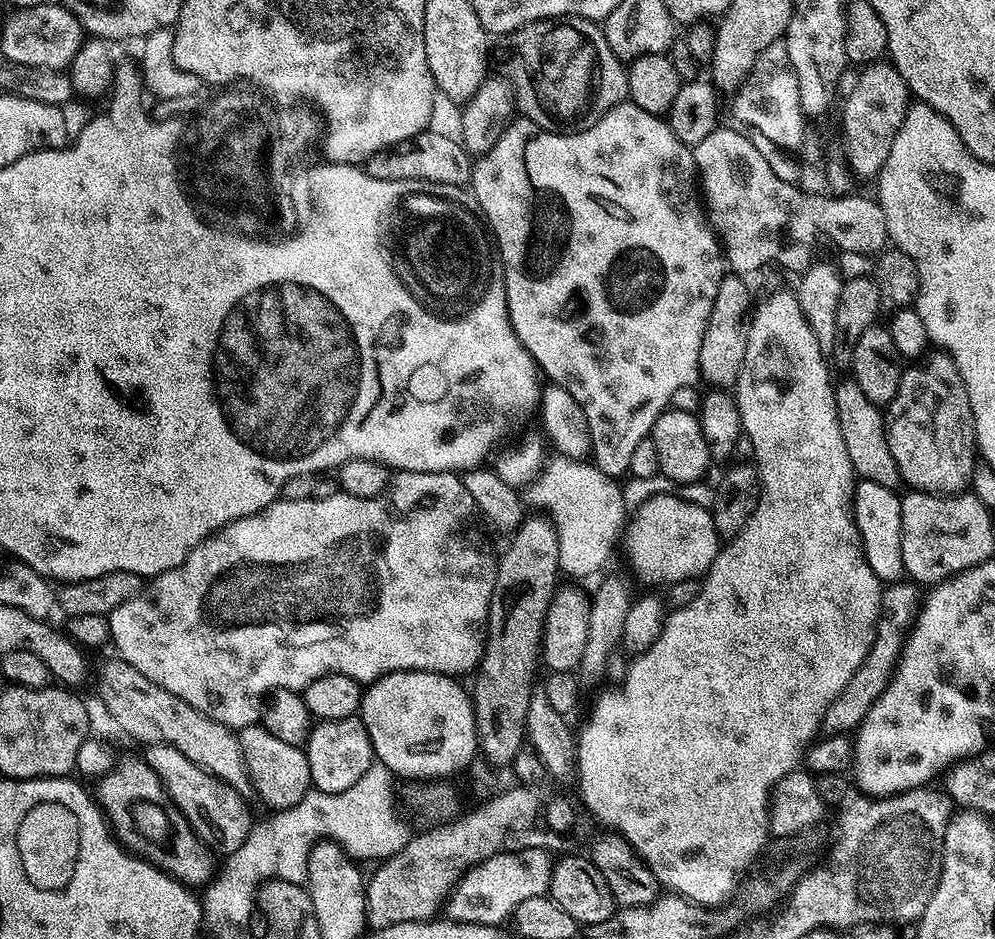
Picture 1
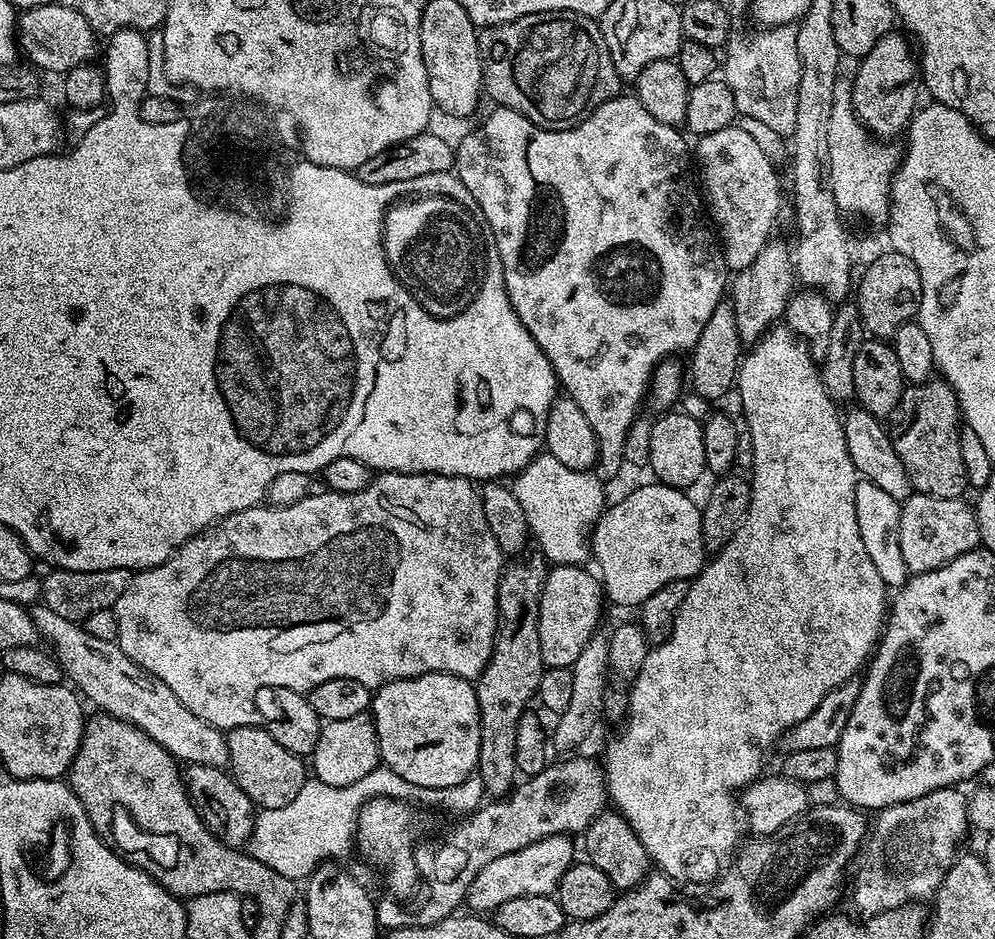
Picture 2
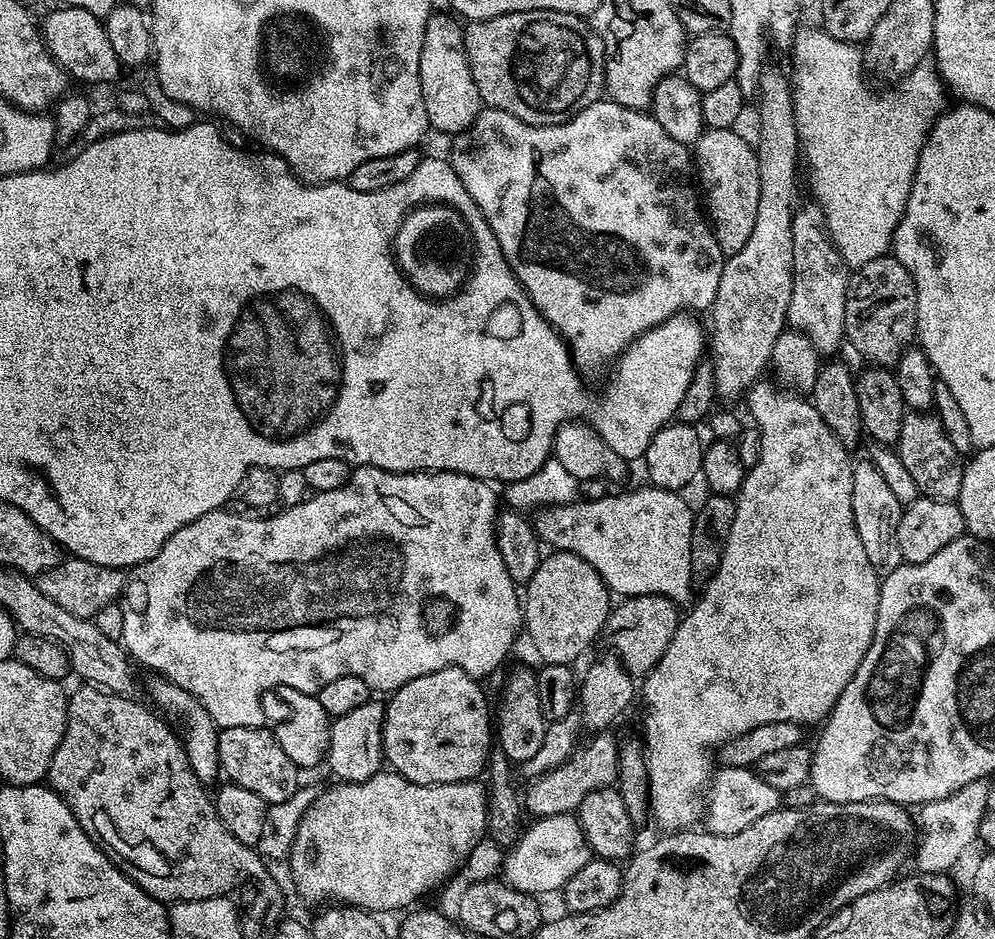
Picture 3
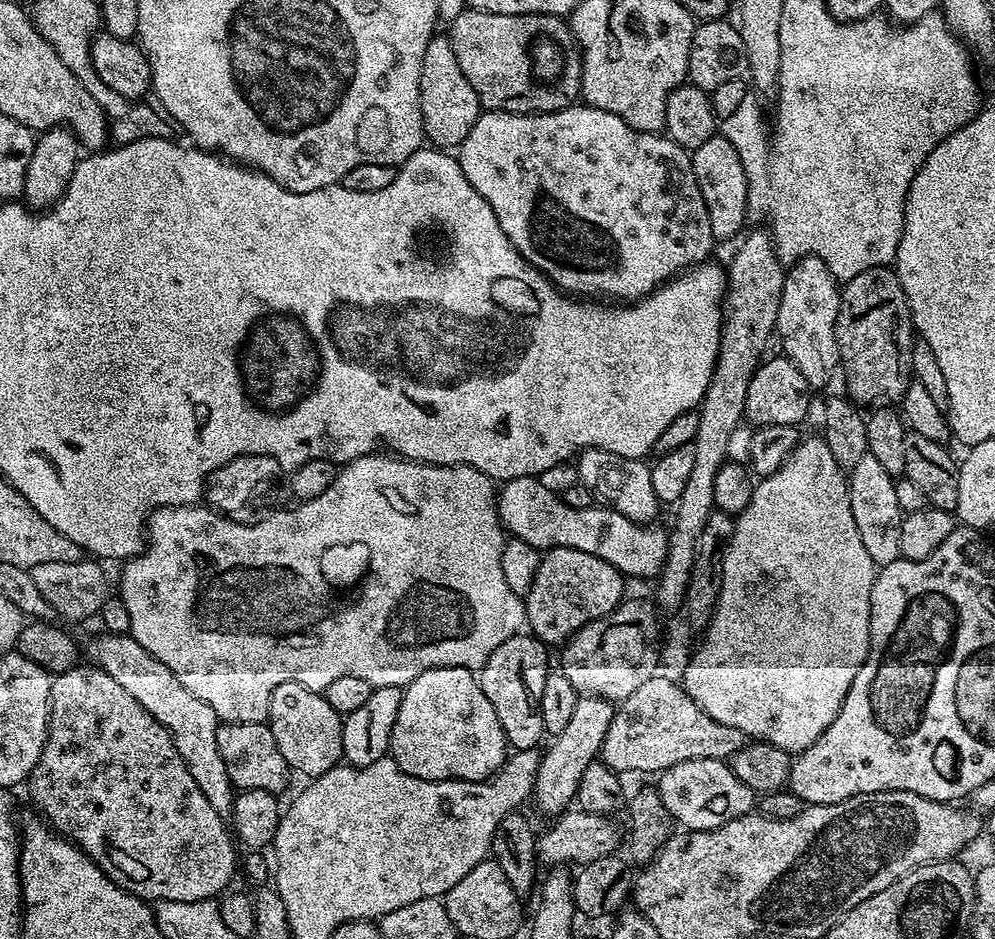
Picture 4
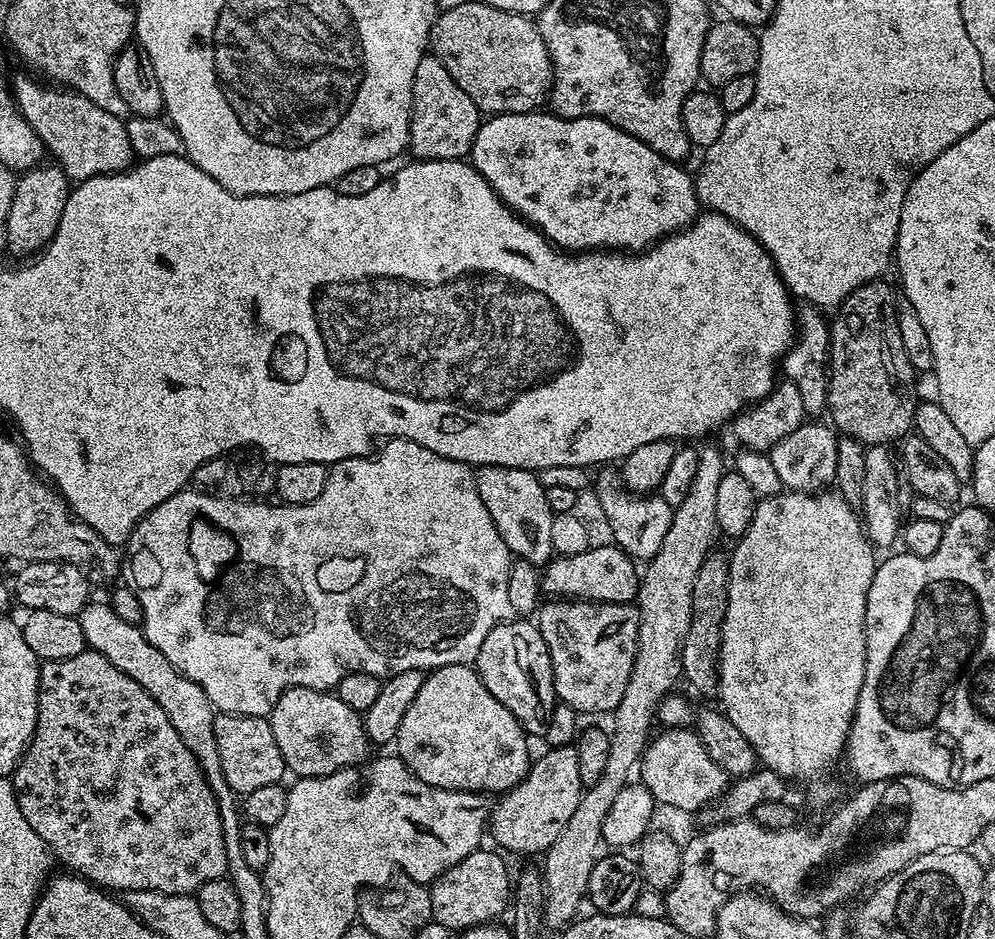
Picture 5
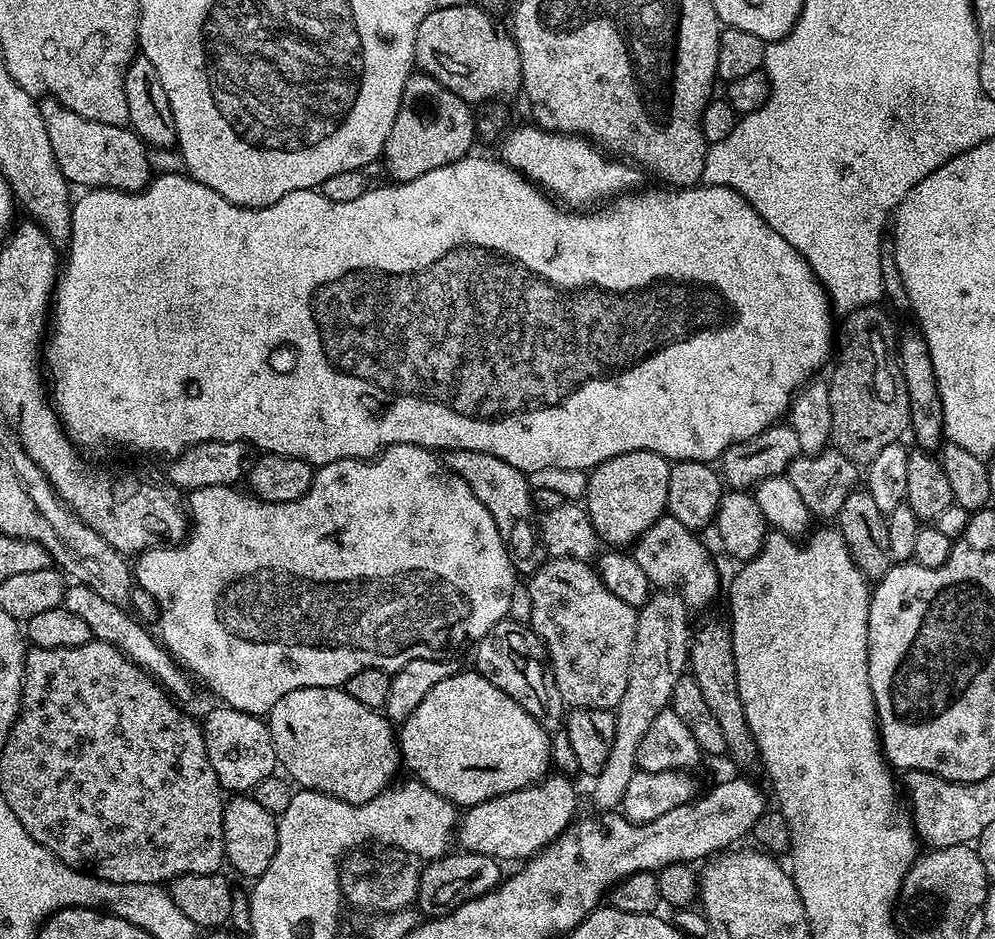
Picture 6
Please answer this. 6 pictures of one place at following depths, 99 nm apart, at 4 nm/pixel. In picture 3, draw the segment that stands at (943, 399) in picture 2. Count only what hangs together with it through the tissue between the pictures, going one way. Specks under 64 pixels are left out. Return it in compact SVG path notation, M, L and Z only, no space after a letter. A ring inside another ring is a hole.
M928 410L909 411L902 422L900 441L894 445L894 448L902 458L902 466L906 466L906 471L910 473L910 478L914 478L914 486L918 486L923 499L937 500L947 504L959 501L966 464L962 459L962 453L954 446L954 442L950 442L946 430L942 430L942 422L939 416Z

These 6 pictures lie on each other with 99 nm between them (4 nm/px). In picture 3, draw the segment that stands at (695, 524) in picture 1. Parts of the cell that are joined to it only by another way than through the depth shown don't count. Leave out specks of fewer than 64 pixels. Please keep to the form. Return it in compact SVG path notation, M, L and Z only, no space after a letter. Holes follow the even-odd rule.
M655 486L647 487L636 488L633 492L624 492L621 496L609 494L597 500L581 499L570 505L557 505L555 508L543 509L537 515L539 517L534 520L536 534L549 549L572 552L578 558L590 562L590 566L594 566L594 570L598 570L598 574L603 578L609 593L616 595L617 592L620 598L668 596L676 605L684 606L693 599L692 518L694 508L683 500L680 492L667 492L664 488Z

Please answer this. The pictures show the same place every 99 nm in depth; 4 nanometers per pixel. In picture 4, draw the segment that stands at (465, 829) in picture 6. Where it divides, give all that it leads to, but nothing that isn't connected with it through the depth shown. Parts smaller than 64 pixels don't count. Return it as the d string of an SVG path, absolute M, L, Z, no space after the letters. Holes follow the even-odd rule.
M580 696L577 699L566 730L551 737L552 745L548 749L545 747L542 752L534 789L534 801L542 811L560 814L571 805L568 803L576 800L582 774L586 774L586 766L597 763L606 730L610 730L610 722L615 713L613 701L604 700L600 696Z

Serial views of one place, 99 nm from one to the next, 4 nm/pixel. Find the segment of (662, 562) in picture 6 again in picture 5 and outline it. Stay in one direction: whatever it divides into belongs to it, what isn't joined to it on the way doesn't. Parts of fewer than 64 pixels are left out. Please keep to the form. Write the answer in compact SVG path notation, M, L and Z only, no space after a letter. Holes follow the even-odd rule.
M604 466L599 470L600 473L595 473L594 488L596 484L596 500L600 503L600 508L604 511L604 516L608 519L608 528L612 531L611 539L616 547L621 548L627 556L635 558L640 562L653 560L658 554L658 550L662 546L662 540L666 538L666 532L670 530L670 522L672 521L673 509L659 494L633 494L627 490L621 490L618 485L621 483L622 476L619 471L615 472L615 467Z

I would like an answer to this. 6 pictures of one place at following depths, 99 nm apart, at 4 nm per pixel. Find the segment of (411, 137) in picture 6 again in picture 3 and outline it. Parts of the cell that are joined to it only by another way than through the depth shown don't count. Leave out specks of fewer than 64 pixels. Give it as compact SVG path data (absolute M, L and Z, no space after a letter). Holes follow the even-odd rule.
M436 12L429 16L422 38L422 54L418 58L422 102L426 102L428 123L433 129L452 132L451 134L467 130L482 110L478 86L474 86L474 74L470 74L470 62L464 45L464 29L465 25L448 12Z

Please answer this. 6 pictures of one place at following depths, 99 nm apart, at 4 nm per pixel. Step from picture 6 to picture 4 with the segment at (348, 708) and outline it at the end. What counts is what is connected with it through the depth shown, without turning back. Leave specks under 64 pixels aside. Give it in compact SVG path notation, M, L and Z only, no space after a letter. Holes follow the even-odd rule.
M282 682L272 691L266 723L293 773L301 772L308 776L304 778L315 778L341 763L344 721L321 693L311 692L298 682Z

